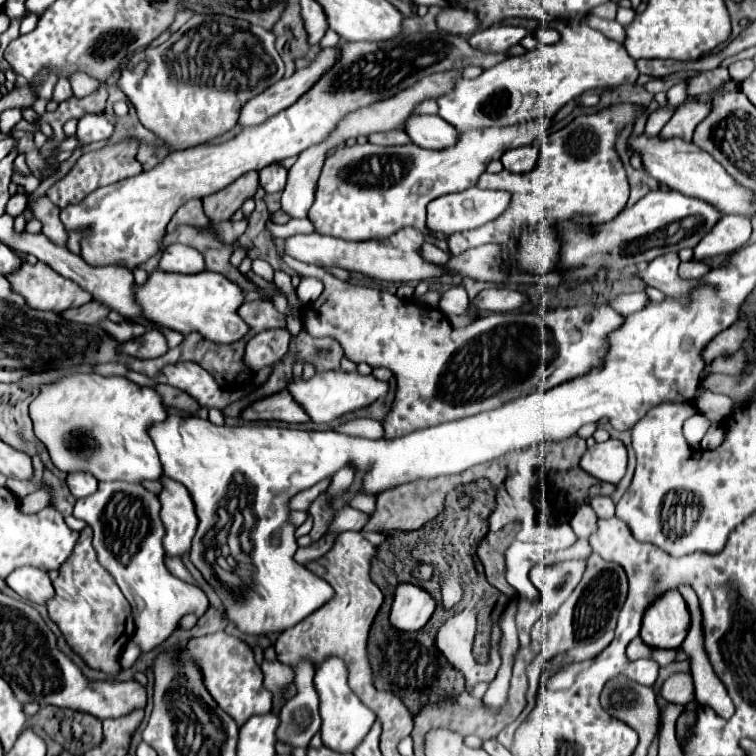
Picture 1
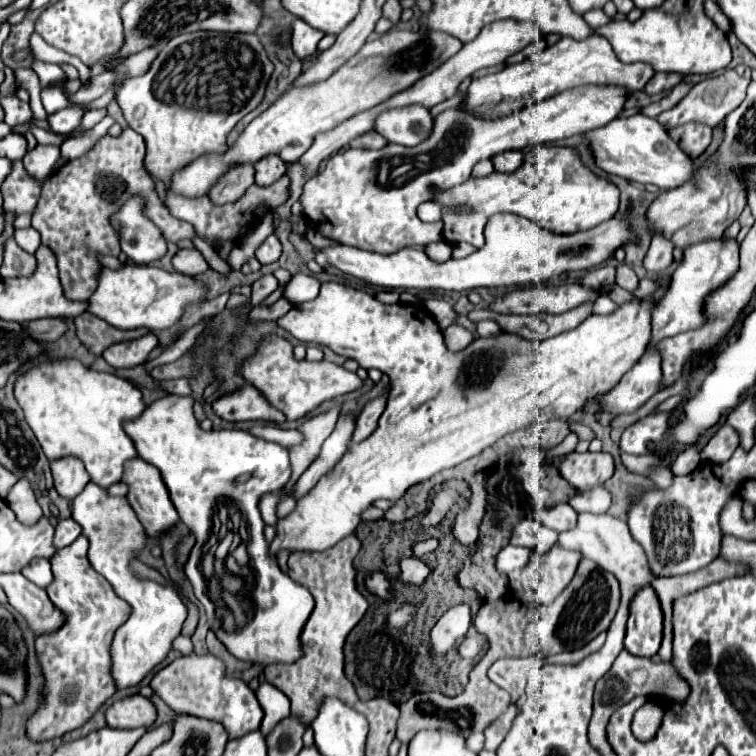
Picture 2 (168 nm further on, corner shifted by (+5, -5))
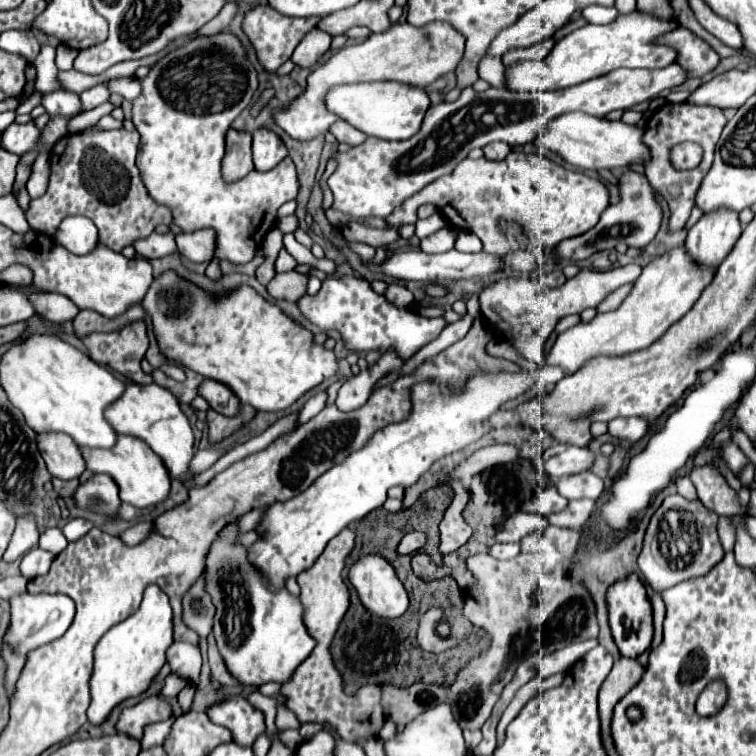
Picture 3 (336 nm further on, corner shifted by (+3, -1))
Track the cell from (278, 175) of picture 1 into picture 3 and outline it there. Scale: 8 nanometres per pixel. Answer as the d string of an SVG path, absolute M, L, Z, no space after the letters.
M258 128L252 132L252 154L254 154L254 168L260 172L272 170L278 162L286 158L284 142L268 128Z

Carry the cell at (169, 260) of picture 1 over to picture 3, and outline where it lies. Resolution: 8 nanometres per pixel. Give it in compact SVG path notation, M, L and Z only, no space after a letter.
M202 228L190 234L178 234L176 244L178 252L194 264L210 262L214 258L214 232L210 232L210 228Z

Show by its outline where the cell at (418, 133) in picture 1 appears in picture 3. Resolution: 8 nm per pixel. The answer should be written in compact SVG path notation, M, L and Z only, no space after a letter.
M366 82L334 86L326 94L326 110L338 114L344 122L384 140L406 140L420 130L424 112L430 108L430 98L424 88L412 88L398 82Z

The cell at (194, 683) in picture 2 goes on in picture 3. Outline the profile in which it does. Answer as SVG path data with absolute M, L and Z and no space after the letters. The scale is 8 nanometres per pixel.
M240 696L212 706L208 716L214 724L226 726L232 732L234 742L242 746L252 746L254 740L264 732L264 714Z

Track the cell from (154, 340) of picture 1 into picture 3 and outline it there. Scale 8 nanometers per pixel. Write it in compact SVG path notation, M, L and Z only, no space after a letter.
M128 324L122 332L96 332L82 338L88 348L88 356L102 366L110 366L118 374L126 376L136 384L150 384L152 378L142 372L140 362L148 350L146 324Z

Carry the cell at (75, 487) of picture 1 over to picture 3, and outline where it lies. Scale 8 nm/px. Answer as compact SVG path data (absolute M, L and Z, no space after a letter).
M60 432L38 434L38 450L42 452L48 472L60 480L78 478L86 468L74 440L70 440L70 436L62 436Z

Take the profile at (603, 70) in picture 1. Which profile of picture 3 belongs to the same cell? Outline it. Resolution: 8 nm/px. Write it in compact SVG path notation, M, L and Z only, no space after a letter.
M634 10L630 14L618 14L618 18L606 26L586 24L552 48L552 52L540 62L520 62L506 68L506 88L516 92L540 92L540 90L560 90L582 84L586 80L604 76L616 68L664 68L676 60L676 52L670 46L656 44L656 38L674 30L678 22L674 18L662 20L654 14Z

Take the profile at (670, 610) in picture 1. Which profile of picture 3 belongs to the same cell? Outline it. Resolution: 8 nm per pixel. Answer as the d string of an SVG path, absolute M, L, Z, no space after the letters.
M628 574L626 578L616 580L608 592L606 592L606 604L608 604L608 624L612 630L612 638L626 658L638 658L644 650L650 648L652 642L652 604L646 596L646 588L642 580L636 574Z

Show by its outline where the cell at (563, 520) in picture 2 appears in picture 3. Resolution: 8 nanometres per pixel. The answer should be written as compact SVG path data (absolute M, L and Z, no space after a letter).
M540 486L534 496L530 500L526 500L520 510L526 510L526 512L534 512L534 514L542 514L542 516L548 516L552 512L560 512L564 510L568 504L566 498L562 498L556 490L556 486Z

